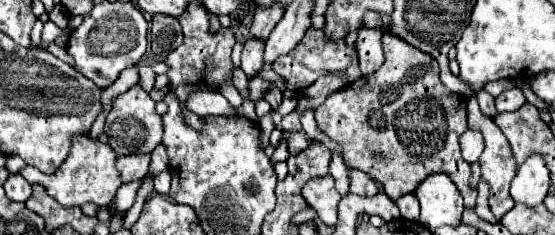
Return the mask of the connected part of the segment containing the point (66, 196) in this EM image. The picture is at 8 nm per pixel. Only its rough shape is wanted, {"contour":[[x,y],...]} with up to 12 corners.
{"contour":[[90,132],[74,136],[68,158],[42,184],[62,206],[108,206],[122,184],[118,155]]}

